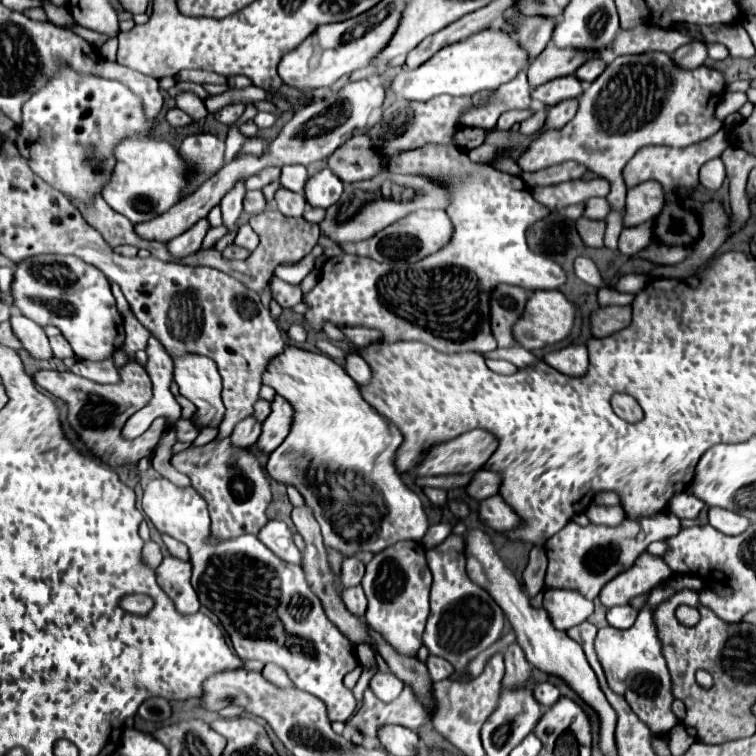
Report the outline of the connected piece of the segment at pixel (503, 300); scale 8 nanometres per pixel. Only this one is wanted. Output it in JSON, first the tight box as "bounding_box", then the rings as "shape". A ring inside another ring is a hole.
{"bounding_box":[492,287,528,347],"shape":[[[496,287],[492,293],[492,333],[498,341],[498,347],[516,347],[516,339],[512,335],[514,323],[522,317],[528,301],[528,291],[522,287]]]}

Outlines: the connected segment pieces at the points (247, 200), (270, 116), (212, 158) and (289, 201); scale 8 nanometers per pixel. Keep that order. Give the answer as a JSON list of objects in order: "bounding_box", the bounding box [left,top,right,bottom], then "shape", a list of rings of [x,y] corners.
[{"bounding_box":[244,191,266,215],"shape":[[[246,191],[244,197],[244,211],[250,215],[262,213],[266,209],[266,197],[262,191]]]},{"bounding_box":[254,111,280,131],"shape":[[[260,111],[258,112],[258,115],[254,117],[254,123],[264,131],[264,129],[270,129],[278,119],[280,119],[278,113]]]},{"bounding_box":[180,133,224,179],"shape":[[[188,133],[180,145],[180,153],[186,159],[204,163],[204,167],[208,167],[208,175],[204,175],[204,179],[208,179],[224,165],[224,151],[220,151],[220,147],[224,147],[224,141],[210,133]]]},{"bounding_box":[274,187,306,217],"shape":[[[280,187],[274,195],[278,203],[278,211],[286,217],[302,217],[306,211],[306,197],[302,193],[292,193],[284,187]]]}]

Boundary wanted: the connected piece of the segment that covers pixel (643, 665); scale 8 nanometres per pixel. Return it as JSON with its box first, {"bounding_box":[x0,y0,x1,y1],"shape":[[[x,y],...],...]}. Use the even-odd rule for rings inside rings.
{"bounding_box":[596,575,704,735],"shape":[[[680,575],[678,579],[668,579],[650,591],[644,607],[638,613],[636,623],[630,629],[604,627],[598,631],[598,637],[596,637],[598,659],[602,663],[610,689],[628,699],[632,711],[650,727],[654,735],[666,735],[678,723],[678,717],[672,713],[672,701],[674,701],[672,679],[664,661],[662,641],[658,637],[658,627],[654,623],[654,611],[676,591],[682,591],[682,589],[700,591],[702,587],[704,587],[702,579],[694,575]],[[614,633],[616,633],[616,639],[614,639]]]}

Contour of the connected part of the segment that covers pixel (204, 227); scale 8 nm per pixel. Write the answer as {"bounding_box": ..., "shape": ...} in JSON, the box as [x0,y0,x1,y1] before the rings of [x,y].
{"bounding_box":[168,219,210,259],"shape":[[[202,219],[200,223],[196,223],[196,227],[190,227],[184,235],[178,235],[176,239],[170,239],[168,245],[168,253],[174,259],[184,259],[188,255],[194,255],[200,249],[200,243],[208,231],[210,223],[206,219]]]}

